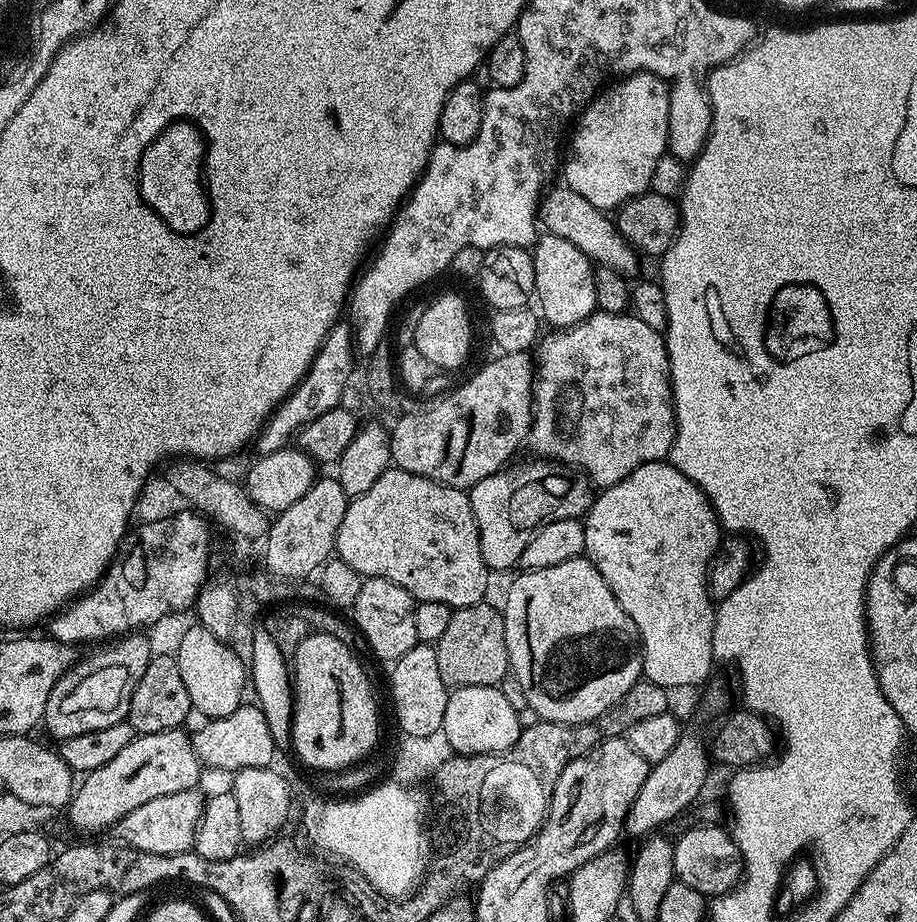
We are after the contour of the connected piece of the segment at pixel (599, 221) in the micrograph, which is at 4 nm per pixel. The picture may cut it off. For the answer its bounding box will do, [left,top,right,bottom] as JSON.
[538,186,638,278]

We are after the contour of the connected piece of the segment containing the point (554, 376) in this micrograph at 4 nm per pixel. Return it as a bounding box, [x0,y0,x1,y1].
[527,310,676,488]

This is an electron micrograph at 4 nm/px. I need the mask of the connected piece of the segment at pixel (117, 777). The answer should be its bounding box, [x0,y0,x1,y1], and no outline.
[66,728,202,832]

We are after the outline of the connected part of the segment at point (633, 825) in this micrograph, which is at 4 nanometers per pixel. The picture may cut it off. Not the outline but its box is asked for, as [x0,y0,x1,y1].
[622,735,710,837]

